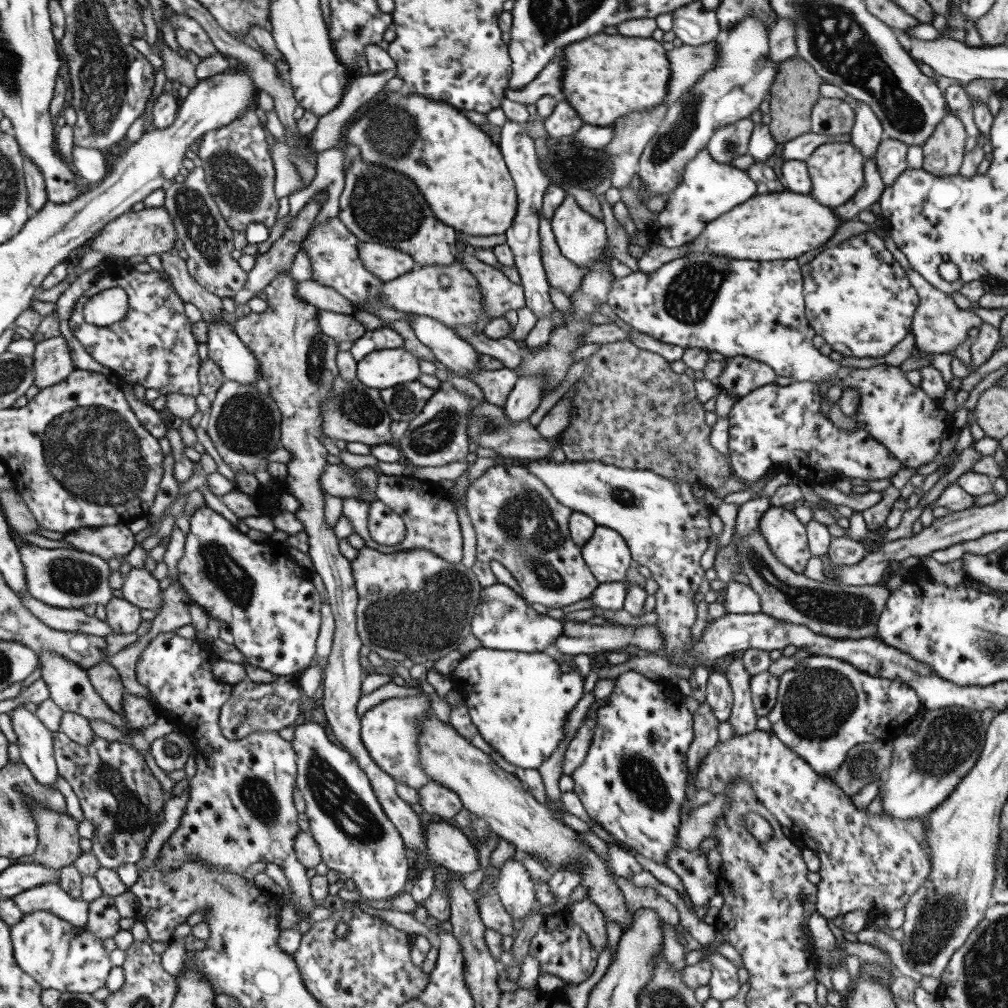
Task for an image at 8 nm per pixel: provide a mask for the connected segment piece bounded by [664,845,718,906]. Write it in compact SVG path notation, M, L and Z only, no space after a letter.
M698 845L695 850L679 851L675 856L669 849L664 858L665 866L680 878L686 896L694 906L708 906L709 898L718 893L718 876L709 873L705 856Z

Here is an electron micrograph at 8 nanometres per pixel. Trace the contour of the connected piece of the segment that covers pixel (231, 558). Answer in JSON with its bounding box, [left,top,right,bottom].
[176,507,320,678]

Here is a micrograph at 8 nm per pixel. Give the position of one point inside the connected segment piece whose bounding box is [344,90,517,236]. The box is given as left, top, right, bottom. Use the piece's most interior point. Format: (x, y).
(459, 170)

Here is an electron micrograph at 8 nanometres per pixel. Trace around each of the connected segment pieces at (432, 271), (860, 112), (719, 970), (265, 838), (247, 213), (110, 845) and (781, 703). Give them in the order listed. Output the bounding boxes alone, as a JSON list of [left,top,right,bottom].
[[380,259,489,329],[848,100,884,159],[702,953,741,1002],[135,631,316,920],[194,110,278,232],[52,730,164,869],[766,654,922,778]]

